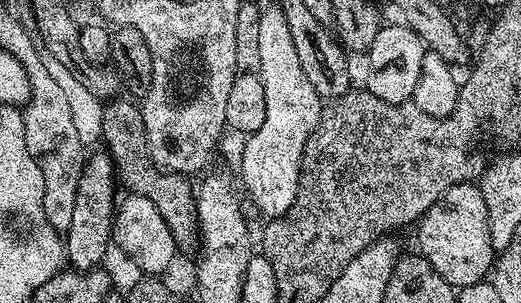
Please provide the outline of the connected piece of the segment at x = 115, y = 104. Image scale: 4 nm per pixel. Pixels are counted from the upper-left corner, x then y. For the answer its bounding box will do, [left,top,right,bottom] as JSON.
[102,99,200,252]

